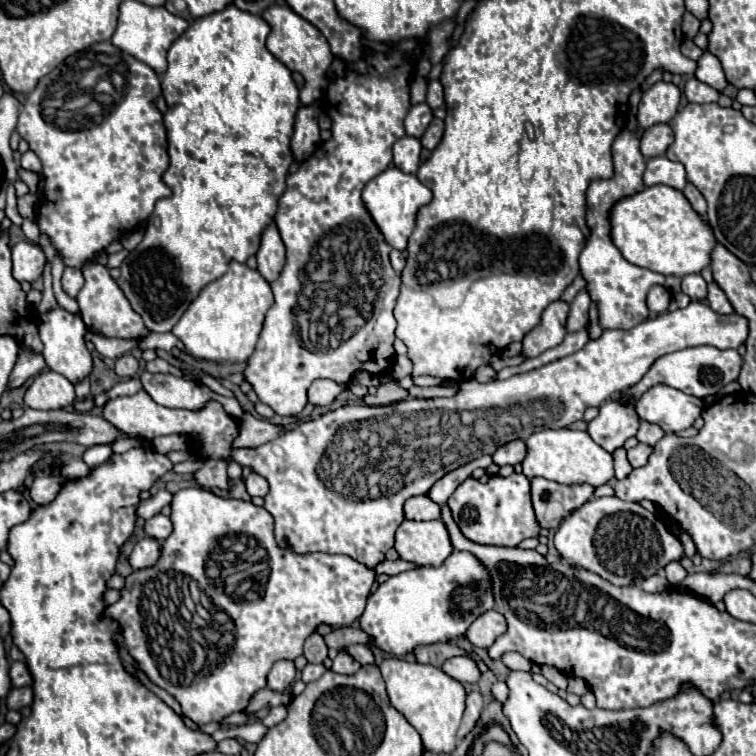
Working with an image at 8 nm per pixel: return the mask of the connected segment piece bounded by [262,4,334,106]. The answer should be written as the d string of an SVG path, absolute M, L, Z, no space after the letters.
M274 4L262 12L262 18L270 24L270 34L266 40L266 48L292 72L300 72L306 80L306 86L302 86L299 93L300 103L309 106L314 100L323 96L330 84L326 78L328 66L334 60L334 54L330 52L330 46L326 38L320 34L316 26L312 26L308 20L298 16L290 6L286 4Z

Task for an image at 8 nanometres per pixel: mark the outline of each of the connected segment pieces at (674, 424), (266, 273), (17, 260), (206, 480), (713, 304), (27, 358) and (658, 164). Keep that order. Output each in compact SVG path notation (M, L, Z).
M662 384L650 388L636 400L638 416L646 422L658 424L664 432L690 428L702 410L704 402L700 398Z
M270 224L264 230L256 258L258 258L258 272L268 282L274 282L280 276L286 262L286 246L282 244L282 238L278 236L278 228L274 228L274 224Z
M18 242L12 246L12 264L14 264L14 278L18 282L28 280L34 282L42 276L46 258L44 252L32 242Z
M204 460L202 466L192 474L194 482L202 488L230 488L226 466L226 460Z
M710 284L710 286L708 286L708 304L710 304L710 308L712 308L714 312L718 312L718 314L732 314L732 312L734 312L732 304L728 302L726 294L718 288L718 284Z
M24 352L18 356L18 362L12 370L12 378L10 378L10 388L18 388L22 386L22 382L30 376L36 376L44 370L46 362L40 354L32 354L32 352Z
M656 156L646 162L644 184L646 186L666 184L676 190L682 190L686 186L686 170L680 162L672 162L666 156Z

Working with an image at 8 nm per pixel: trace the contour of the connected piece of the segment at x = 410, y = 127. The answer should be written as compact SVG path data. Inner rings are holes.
M416 104L410 108L406 120L404 120L404 126L406 126L406 134L412 136L412 138L420 138L424 134L424 130L428 128L432 120L432 110L428 104Z

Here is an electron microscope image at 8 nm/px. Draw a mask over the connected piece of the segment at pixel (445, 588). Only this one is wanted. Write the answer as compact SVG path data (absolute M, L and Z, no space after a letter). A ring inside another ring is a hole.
M454 550L446 562L438 568L414 568L396 576L388 576L386 582L378 584L376 592L368 596L366 608L360 616L360 628L370 636L368 646L380 648L382 652L394 656L412 654L416 646L434 644L434 642L452 642L460 636L466 636L470 624L494 608L494 594L492 594L492 576L488 568L470 552Z

